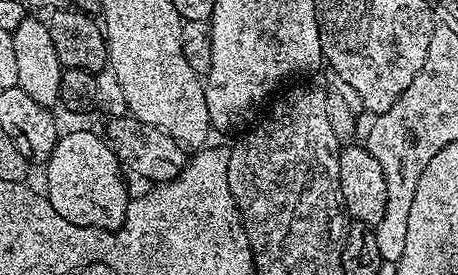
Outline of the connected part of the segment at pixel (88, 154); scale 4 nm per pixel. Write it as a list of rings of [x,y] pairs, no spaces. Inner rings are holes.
[[[92,131],[61,134],[56,140],[54,153],[48,159],[46,170],[48,170],[46,196],[50,205],[54,207],[54,213],[58,213],[58,217],[66,217],[66,221],[74,225],[97,227],[103,231],[117,231],[123,225],[124,219],[128,216],[130,194],[128,195],[128,187],[120,176],[122,168],[116,159],[116,154],[109,149],[107,142],[101,136],[99,139]]]

